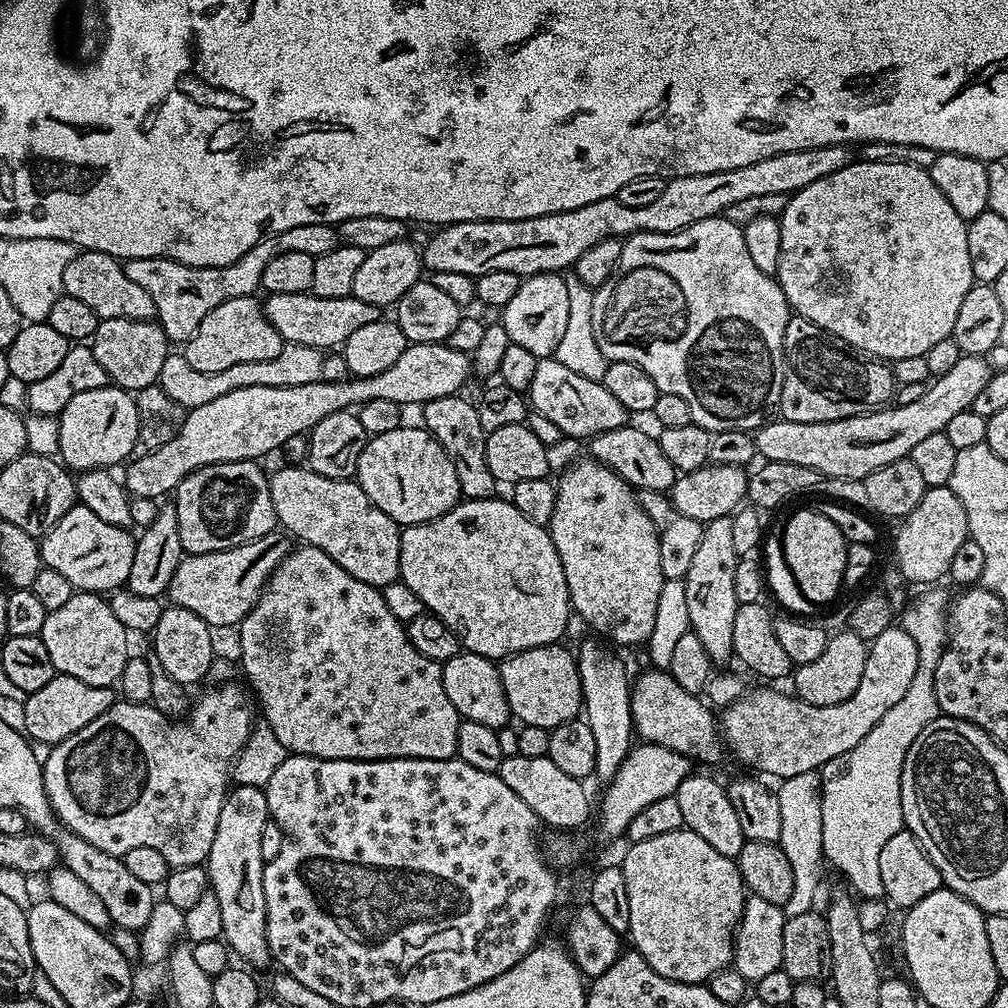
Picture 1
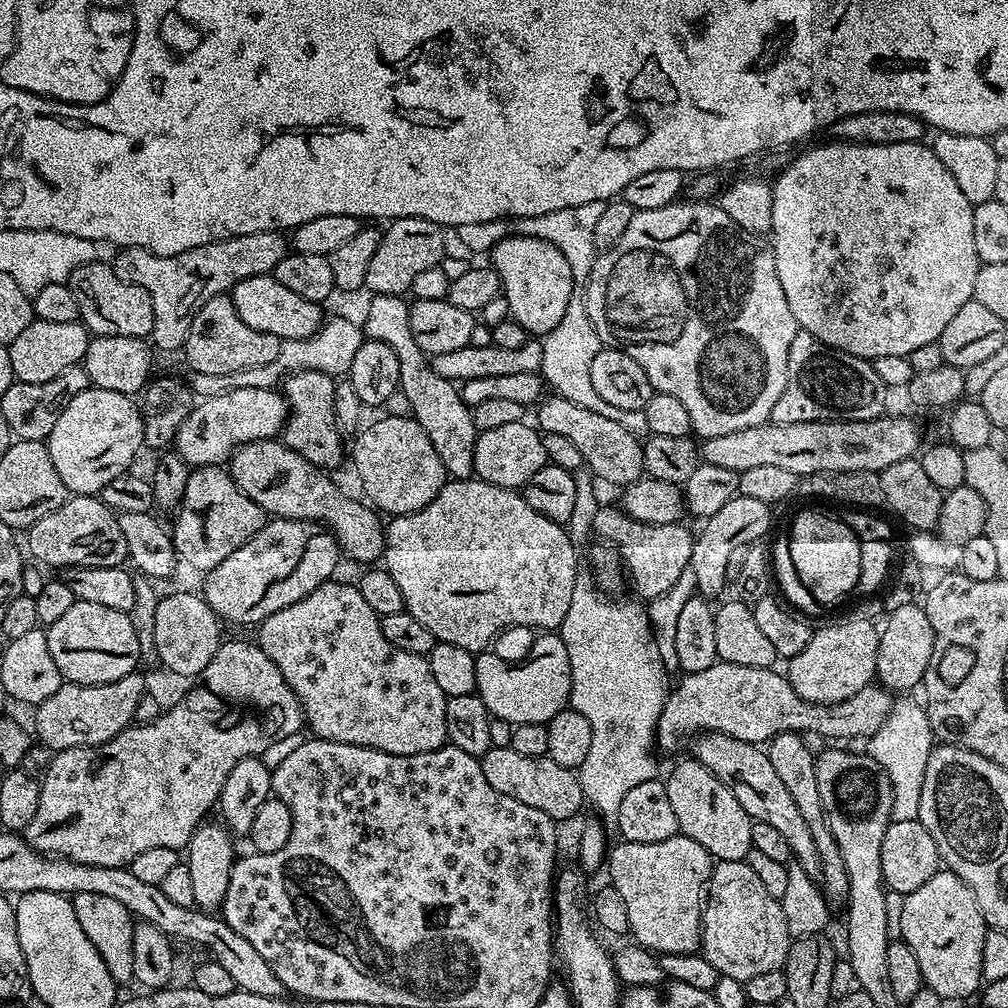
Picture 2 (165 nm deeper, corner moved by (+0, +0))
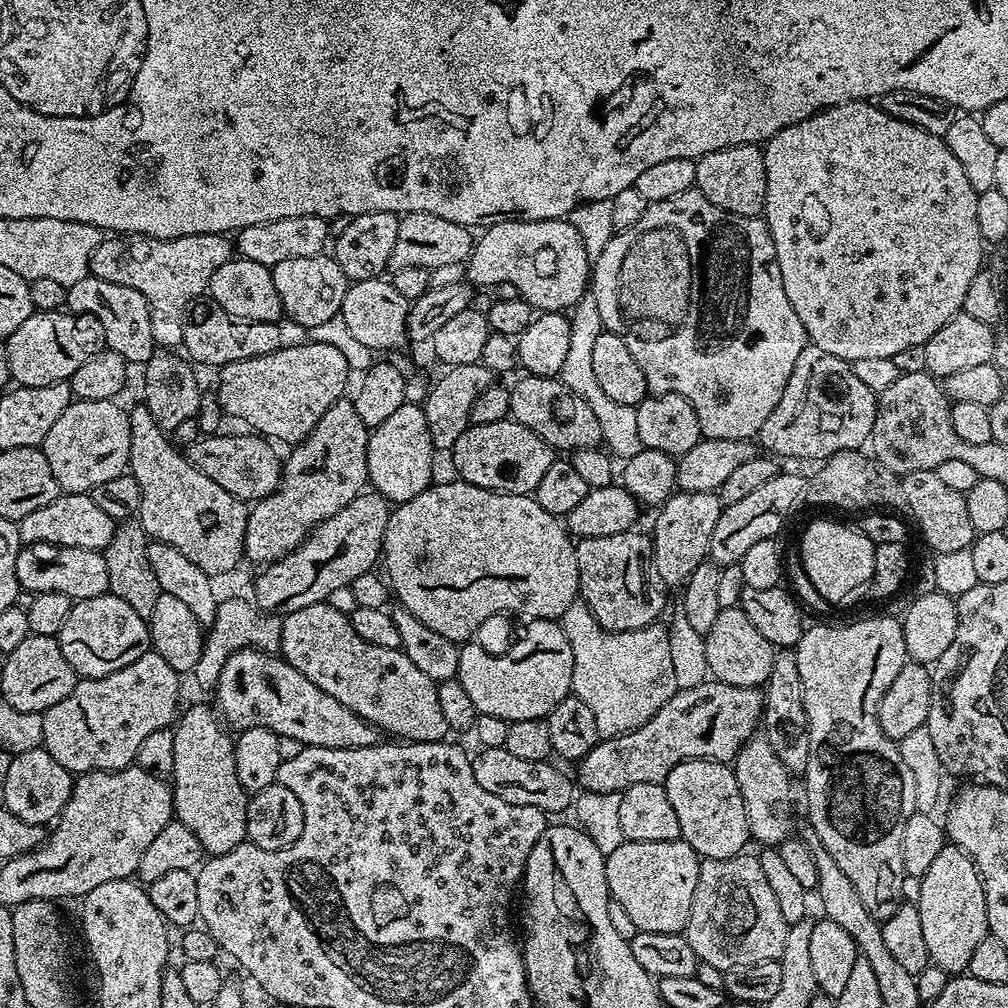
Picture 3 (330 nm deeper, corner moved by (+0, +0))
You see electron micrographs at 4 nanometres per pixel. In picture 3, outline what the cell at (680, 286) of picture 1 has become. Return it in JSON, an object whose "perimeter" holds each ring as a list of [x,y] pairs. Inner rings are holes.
{"perimeter":[[[695,190],[683,192],[674,198],[663,200],[657,204],[649,204],[646,214],[642,214],[642,218],[638,218],[638,222],[634,222],[634,226],[630,226],[630,230],[616,232],[615,235],[613,235],[612,240],[606,242],[606,250],[602,250],[602,254],[591,265],[590,294],[598,302],[598,314],[604,323],[604,331],[618,334],[618,338],[622,338],[622,342],[626,342],[626,347],[630,350],[630,354],[634,354],[634,362],[638,362],[638,366],[642,366],[642,374],[646,374],[649,393],[659,394],[661,392],[673,392],[682,398],[686,398],[686,402],[690,402],[690,406],[694,406],[694,410],[698,414],[701,433],[709,440],[751,441],[753,437],[759,433],[762,422],[766,422],[766,418],[770,418],[774,406],[778,406],[778,402],[782,398],[782,390],[786,390],[786,382],[790,382],[790,370],[794,370],[794,362],[798,362],[798,354],[802,354],[804,345],[809,343],[808,335],[802,326],[802,322],[798,322],[798,314],[794,314],[794,306],[790,306],[790,298],[786,298],[786,290],[782,290],[782,274],[780,273],[778,262],[776,261],[774,242],[772,241],[772,235],[770,234],[767,223],[765,223],[763,219],[755,216],[730,214],[726,210],[714,206],[714,202],[710,202],[703,194]]]}

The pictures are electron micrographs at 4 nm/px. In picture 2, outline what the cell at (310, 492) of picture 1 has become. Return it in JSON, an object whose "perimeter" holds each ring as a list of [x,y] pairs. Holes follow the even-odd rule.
{"perimeter":[[[279,439],[252,440],[248,444],[243,444],[230,457],[230,471],[232,480],[244,491],[246,498],[254,501],[269,517],[323,522],[328,531],[336,537],[341,553],[347,559],[349,556],[350,559],[357,560],[360,566],[375,565],[383,557],[385,525],[382,520],[380,524],[381,517],[377,509],[369,506],[363,499],[355,500],[344,492],[336,492],[336,484],[328,477],[331,475],[325,469],[315,468],[313,464],[306,462],[306,458],[302,458],[302,454],[294,454],[294,450],[287,448]]]}

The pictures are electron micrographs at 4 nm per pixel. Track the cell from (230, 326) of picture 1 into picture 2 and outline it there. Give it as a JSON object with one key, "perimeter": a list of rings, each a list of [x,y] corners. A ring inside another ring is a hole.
{"perimeter":[[[231,295],[210,298],[210,302],[196,309],[191,318],[182,355],[188,359],[192,372],[229,376],[242,370],[266,366],[266,362],[274,362],[274,358],[278,358],[281,340],[274,334],[262,334],[262,330],[246,326],[246,322],[238,318],[238,310],[234,310]]]}

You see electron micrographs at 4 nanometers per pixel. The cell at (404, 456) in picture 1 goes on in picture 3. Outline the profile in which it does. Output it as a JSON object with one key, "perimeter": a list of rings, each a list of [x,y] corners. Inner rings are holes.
{"perimeter":[[[405,403],[368,434],[366,466],[368,484],[393,505],[404,504],[410,498],[418,498],[422,490],[433,483],[432,439],[426,414],[419,403]]]}

